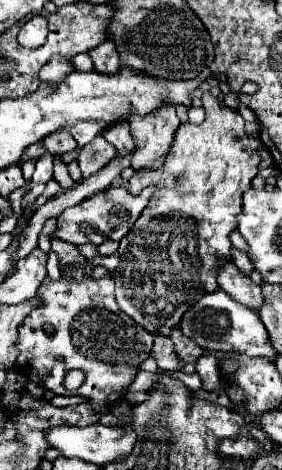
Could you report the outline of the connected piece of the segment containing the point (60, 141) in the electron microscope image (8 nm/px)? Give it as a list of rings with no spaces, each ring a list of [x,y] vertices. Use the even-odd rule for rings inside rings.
[[[57,131],[57,133],[49,135],[49,137],[45,137],[41,143],[43,143],[43,145],[47,147],[47,151],[53,153],[53,155],[69,153],[69,151],[75,151],[75,149],[77,149],[75,139],[73,139],[67,131]]]

